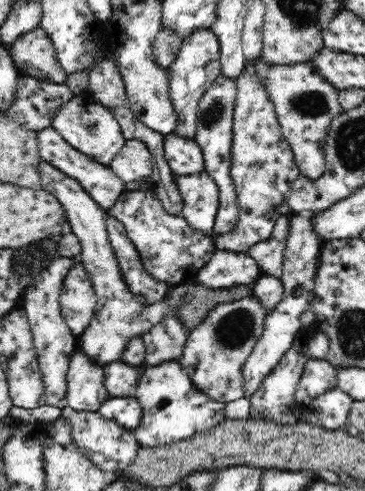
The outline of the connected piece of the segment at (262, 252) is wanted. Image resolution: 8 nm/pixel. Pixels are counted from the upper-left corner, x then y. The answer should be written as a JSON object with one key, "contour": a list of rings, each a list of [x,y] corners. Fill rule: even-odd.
{"contour":[[[290,213],[278,217],[270,239],[258,241],[256,245],[250,245],[246,251],[246,254],[256,262],[256,265],[260,266],[264,273],[278,279],[282,277],[282,263],[289,234],[290,217]]]}

